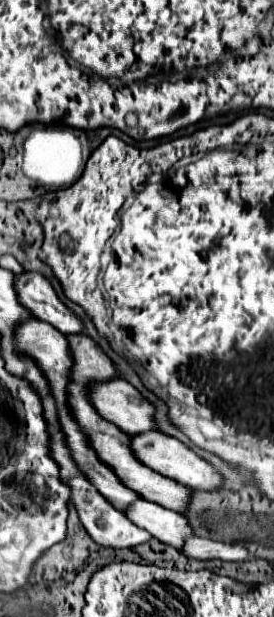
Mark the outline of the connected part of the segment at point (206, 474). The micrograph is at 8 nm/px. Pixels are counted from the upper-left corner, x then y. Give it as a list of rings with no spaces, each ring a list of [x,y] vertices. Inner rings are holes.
[[[159,432],[135,434],[135,436],[131,436],[131,452],[147,468],[151,468],[157,474],[163,474],[167,478],[173,478],[175,482],[185,484],[189,488],[215,490],[215,488],[221,486],[221,476],[213,470],[213,466],[209,466],[205,460],[201,460],[195,452],[191,452],[177,438],[171,438],[171,436],[165,436],[165,434],[159,434]]]

